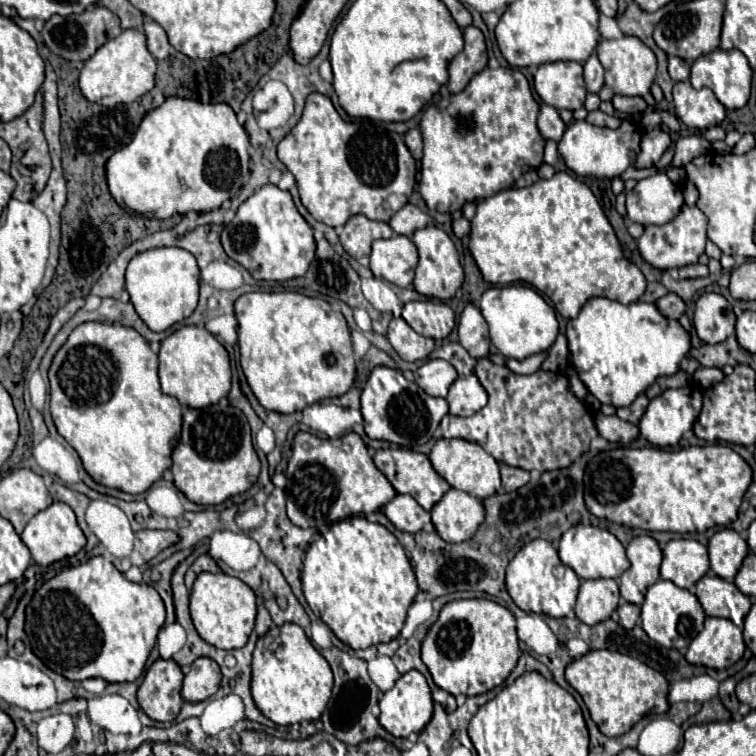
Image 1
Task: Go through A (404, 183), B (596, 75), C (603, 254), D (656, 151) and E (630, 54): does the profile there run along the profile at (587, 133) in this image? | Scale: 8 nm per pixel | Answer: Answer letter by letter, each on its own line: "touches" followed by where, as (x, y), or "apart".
A: apart
B: apart
C: touches (573, 174)
D: touches (639, 147)
E: apart

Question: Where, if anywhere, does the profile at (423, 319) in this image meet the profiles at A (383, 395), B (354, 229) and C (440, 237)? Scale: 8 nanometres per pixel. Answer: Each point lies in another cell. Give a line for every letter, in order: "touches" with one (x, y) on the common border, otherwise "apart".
A: apart
B: apart
C: touches (439, 300)

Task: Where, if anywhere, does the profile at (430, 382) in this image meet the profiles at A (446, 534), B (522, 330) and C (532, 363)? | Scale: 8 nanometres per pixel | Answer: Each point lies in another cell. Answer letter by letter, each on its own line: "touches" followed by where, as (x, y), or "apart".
A: apart
B: apart
C: apart

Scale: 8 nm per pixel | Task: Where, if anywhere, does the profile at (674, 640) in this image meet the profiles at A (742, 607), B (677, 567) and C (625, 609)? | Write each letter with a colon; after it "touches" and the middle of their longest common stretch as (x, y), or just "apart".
A: touches (699, 603)
B: touches (676, 585)
C: touches (640, 614)

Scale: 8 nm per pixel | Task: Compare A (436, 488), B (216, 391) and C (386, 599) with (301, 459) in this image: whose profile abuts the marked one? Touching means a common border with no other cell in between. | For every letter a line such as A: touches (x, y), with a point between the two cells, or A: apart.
A: touches (382, 473)
B: apart
C: touches (341, 519)

